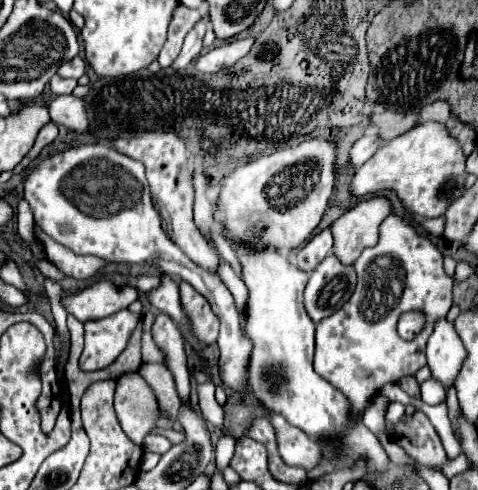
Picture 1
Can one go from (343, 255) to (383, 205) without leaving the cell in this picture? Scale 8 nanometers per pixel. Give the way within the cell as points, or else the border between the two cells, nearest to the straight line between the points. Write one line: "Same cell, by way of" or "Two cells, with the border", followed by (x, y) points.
Same cell, by way of (358, 229)

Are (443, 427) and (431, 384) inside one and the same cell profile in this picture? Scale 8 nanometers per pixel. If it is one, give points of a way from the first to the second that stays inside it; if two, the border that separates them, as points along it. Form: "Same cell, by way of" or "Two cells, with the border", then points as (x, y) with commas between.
Two cells, with the border (420, 402), (431, 406), (439, 405), (440, 403), (445, 402)

